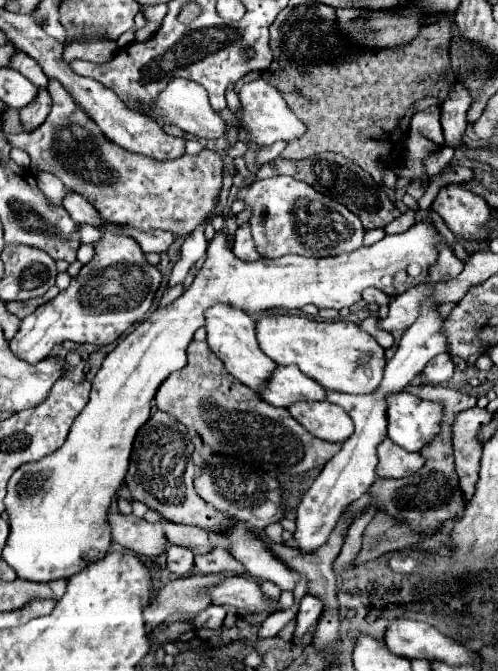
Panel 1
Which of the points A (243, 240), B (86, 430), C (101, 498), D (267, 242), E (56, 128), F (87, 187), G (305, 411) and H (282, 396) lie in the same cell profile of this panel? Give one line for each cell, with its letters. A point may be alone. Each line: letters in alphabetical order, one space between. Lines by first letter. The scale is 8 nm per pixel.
A
B C
D
E F
G
H

